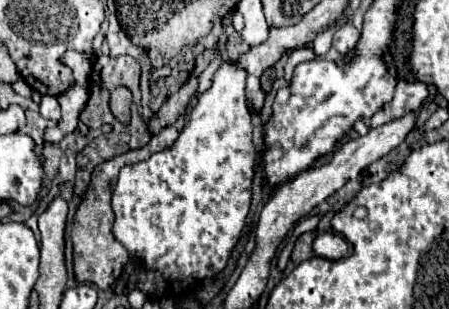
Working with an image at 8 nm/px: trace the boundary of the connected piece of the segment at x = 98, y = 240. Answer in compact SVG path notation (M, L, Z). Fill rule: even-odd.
M173 125L165 127L161 133L153 135L151 141L145 147L127 151L123 155L117 155L117 157L113 157L113 159L109 159L109 161L105 161L105 163L101 163L101 165L95 167L95 177L91 175L91 185L85 191L85 197L83 197L83 201L81 201L81 205L79 205L77 213L75 213L75 221L73 221L73 229L71 229L71 239L73 239L73 269L75 269L77 283L93 283L99 289L107 289L121 275L123 265L129 261L129 253L127 253L127 249L111 233L111 227L113 227L113 209L111 205L112 193L109 185L111 187L115 185L119 169L123 165L145 161L153 153L169 149L177 141L177 137L179 137L179 133L177 133L177 129Z

